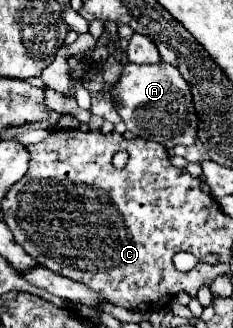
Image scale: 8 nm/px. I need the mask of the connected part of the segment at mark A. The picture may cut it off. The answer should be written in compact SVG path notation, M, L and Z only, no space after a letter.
M166 62L156 64L126 64L120 80L110 90L110 98L118 102L116 110L130 132L144 140L154 140L166 148L178 144L192 146L196 136L196 112L192 106L190 86L180 78L180 72Z

